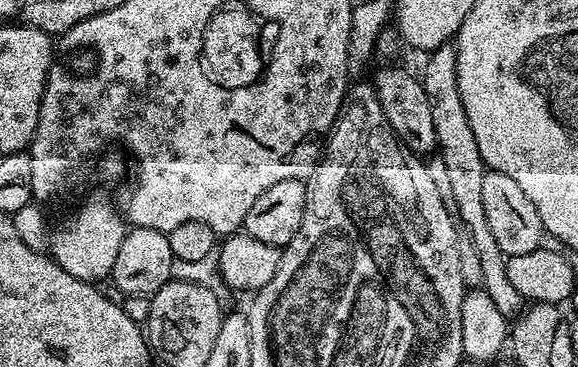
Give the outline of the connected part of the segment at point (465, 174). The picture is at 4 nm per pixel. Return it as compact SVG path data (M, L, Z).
M445 44L431 51L427 55L428 63L424 66L422 81L426 88L426 96L430 100L430 113L434 116L434 132L438 155L444 161L444 176L448 180L447 193L458 215L459 223L468 229L467 240L471 248L478 254L479 263L482 264L481 287L494 300L498 312L512 320L524 313L526 300L510 284L510 276L506 276L508 258L498 248L498 243L490 233L490 224L486 221L486 212L482 209L482 180L486 167L482 156L478 152L478 142L474 140L474 132L470 128L470 120L466 116L466 108L462 108L462 96L458 92L458 72L456 71L456 47Z

